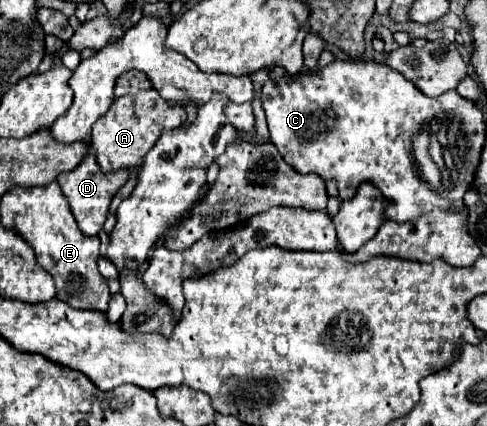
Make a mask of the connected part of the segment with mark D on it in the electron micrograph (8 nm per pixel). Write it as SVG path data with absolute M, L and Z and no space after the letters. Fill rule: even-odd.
M88 153L74 171L58 175L56 181L58 181L62 193L66 195L68 203L70 203L72 215L76 217L76 223L78 223L80 231L84 235L98 235L98 231L102 229L102 225L104 225L104 221L108 217L108 207L110 207L112 197L128 181L128 171L120 169L120 171L114 171L114 173L102 173L98 169L96 157L92 153Z

